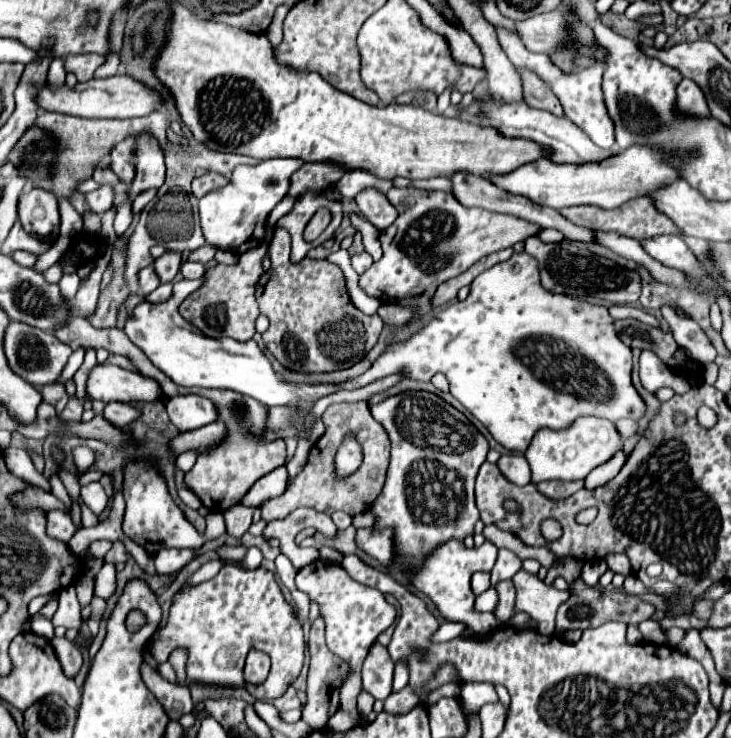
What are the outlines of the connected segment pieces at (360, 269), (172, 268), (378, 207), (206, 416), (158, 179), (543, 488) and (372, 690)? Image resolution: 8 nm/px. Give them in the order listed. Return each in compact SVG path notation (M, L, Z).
M359 253L359 255L353 255L351 257L351 261L353 261L353 269L359 273L359 275L363 275L371 265L373 265L373 259L371 259L371 255L369 253Z
M165 251L159 259L155 259L153 267L155 267L161 283L169 283L169 281L173 281L173 277L177 275L177 271L181 267L181 253Z
M369 187L369 189L363 189L357 197L355 197L355 203L359 207L359 213L369 221L373 223L379 231L387 229L395 219L397 219L397 209L387 201L385 193L379 193L377 189Z
M177 395L171 397L167 403L167 413L171 423L179 431L199 429L217 421L217 407L211 399L201 395Z
M141 131L137 135L137 175L129 197L135 199L145 189L161 187L163 181L165 181L163 149L149 131Z
M541 481L537 489L549 499L563 499L583 487L583 481Z
M373 645L363 669L361 669L361 691L375 699L385 699L393 685L393 661L385 647Z

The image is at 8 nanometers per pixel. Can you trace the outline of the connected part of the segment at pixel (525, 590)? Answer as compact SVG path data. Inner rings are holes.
M523 569L515 573L513 585L517 591L513 615L527 613L539 623L539 633L551 635L555 631L555 611L569 597L569 591L549 587L537 575L529 575Z

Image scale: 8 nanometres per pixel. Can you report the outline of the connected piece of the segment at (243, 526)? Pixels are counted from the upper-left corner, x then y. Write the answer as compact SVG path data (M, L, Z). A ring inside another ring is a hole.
M233 507L229 511L223 513L225 517L225 525L227 525L227 533L235 539L241 539L243 533L247 533L249 525L251 525L251 517L253 517L253 511L255 509L249 509L249 507Z

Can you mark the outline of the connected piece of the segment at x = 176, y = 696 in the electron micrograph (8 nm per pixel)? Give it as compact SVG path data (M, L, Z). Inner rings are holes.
M149 663L141 665L141 677L157 701L161 701L165 713L169 713L169 719L177 721L181 715L191 713L193 701L187 687L165 681Z

